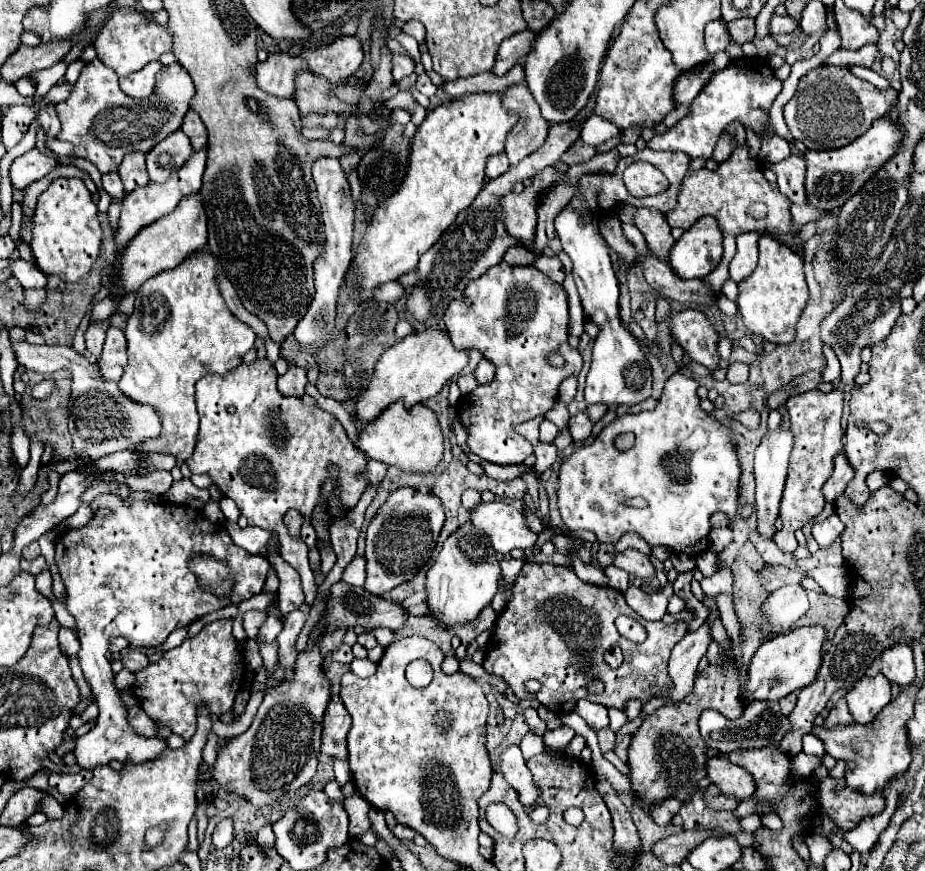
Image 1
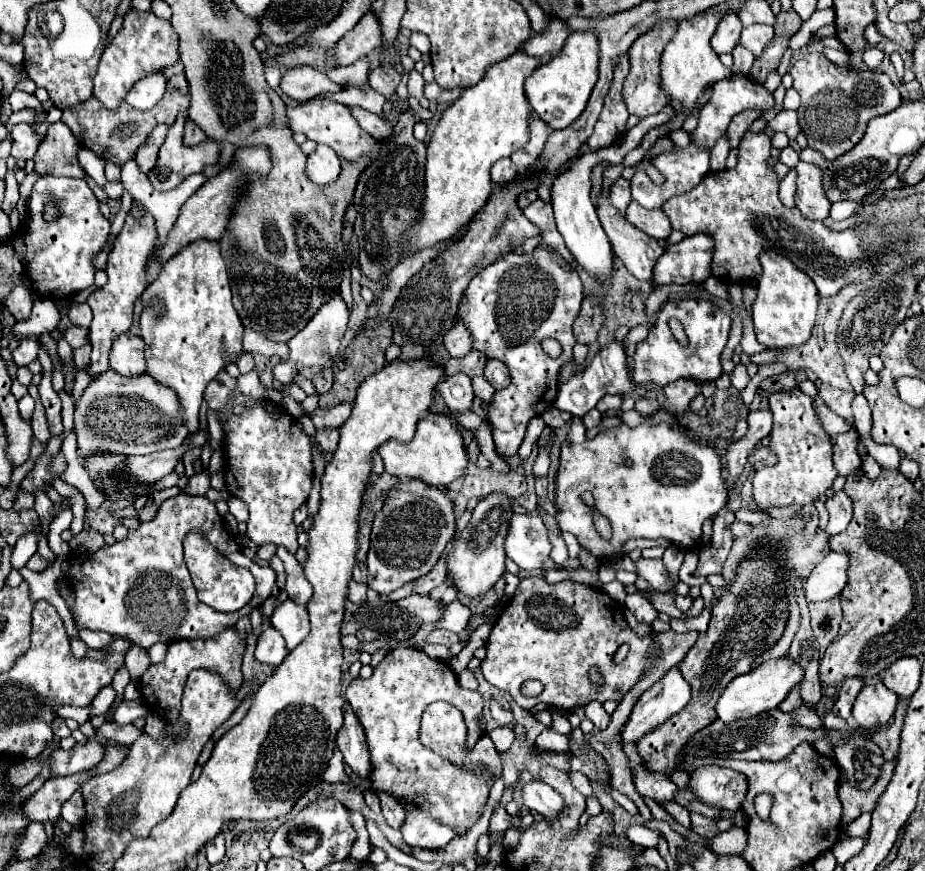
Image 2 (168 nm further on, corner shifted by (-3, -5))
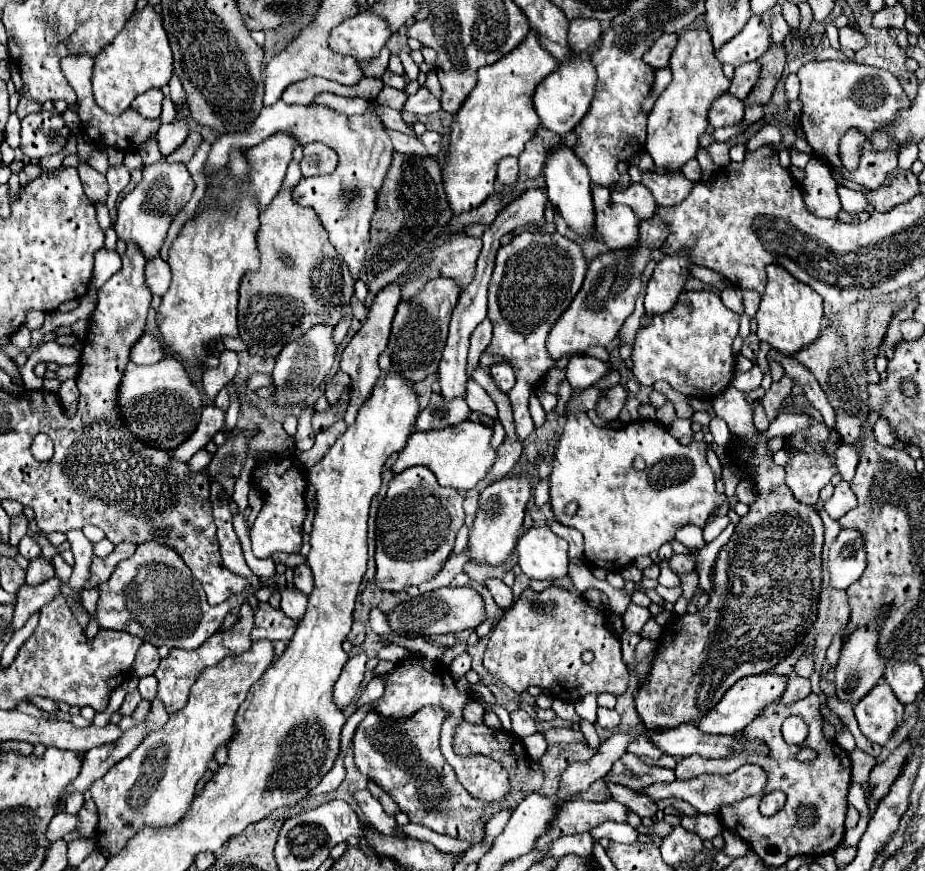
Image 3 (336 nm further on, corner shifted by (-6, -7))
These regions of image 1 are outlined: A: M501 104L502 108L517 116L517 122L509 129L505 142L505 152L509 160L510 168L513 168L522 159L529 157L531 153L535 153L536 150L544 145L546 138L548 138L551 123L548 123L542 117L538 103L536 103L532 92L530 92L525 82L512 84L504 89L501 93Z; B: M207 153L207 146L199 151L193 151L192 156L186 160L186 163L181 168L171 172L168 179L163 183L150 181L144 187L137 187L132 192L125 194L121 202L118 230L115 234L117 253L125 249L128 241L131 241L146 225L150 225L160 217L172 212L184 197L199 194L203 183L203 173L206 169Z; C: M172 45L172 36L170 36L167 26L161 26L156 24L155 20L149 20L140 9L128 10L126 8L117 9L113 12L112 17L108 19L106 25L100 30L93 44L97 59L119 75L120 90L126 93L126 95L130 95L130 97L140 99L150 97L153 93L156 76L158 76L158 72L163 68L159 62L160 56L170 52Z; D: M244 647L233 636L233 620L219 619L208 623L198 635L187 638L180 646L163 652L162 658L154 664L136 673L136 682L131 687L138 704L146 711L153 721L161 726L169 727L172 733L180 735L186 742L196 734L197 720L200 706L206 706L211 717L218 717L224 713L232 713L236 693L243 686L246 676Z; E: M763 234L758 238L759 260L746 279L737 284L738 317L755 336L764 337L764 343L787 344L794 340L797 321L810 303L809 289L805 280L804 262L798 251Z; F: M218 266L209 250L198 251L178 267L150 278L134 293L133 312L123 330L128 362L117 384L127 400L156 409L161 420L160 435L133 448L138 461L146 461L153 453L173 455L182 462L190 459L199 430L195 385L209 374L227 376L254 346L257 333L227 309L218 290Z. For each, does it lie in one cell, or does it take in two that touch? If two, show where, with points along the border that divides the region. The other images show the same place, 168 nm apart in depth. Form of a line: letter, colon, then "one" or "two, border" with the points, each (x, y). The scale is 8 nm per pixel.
A: one
B: one
C: two, border (158, 61), (150, 61), (137, 70), (119, 77)
D: one
E: one
F: one

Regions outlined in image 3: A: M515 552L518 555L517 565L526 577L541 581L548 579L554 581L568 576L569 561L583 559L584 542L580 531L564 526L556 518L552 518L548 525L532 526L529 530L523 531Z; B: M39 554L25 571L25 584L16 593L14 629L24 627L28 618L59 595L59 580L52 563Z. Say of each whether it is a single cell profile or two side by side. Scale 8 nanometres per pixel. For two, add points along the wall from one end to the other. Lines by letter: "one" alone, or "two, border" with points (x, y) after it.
A: two, border (547, 527), (568, 545), (566, 553), (569, 560)
B: two, border (54, 577), (35, 584), (25, 583)

